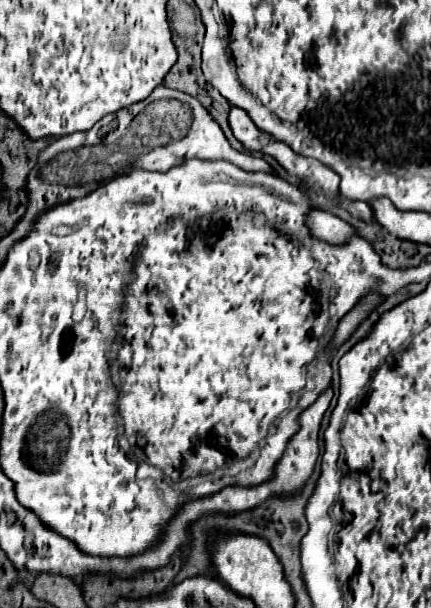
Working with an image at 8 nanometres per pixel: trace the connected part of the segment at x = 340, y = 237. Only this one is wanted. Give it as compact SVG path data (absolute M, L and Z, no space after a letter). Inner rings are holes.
M312 209L306 215L306 225L308 225L312 237L326 241L330 245L344 245L356 233L356 229L350 223L342 221L340 217L332 215L332 213L320 211L320 209Z

